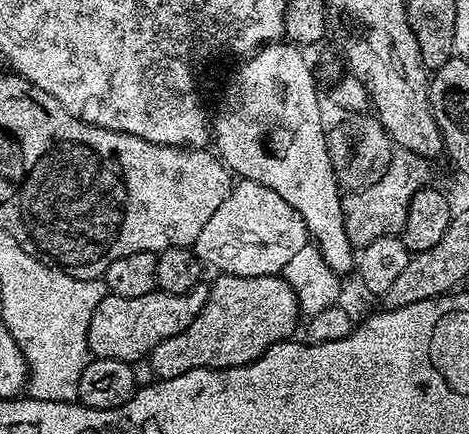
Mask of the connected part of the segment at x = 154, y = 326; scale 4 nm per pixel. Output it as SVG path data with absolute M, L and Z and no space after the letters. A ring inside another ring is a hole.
M200 281L185 293L171 293L156 289L145 293L145 297L133 297L132 299L129 297L117 297L108 293L97 305L97 309L87 326L88 352L96 359L113 357L117 361L125 361L130 364L139 359L147 359L151 354L151 350L161 340L173 337L177 333L189 329L189 325L193 325L193 317L197 317L197 313L201 313L201 309L207 300L208 290L208 284Z

